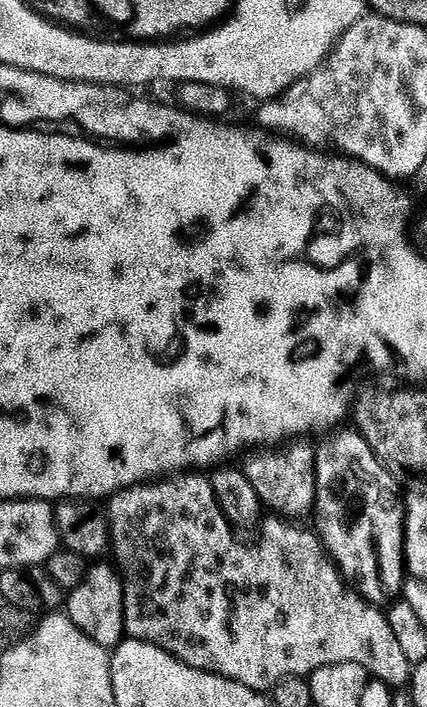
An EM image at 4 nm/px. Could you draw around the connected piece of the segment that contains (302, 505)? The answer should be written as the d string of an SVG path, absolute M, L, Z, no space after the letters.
M292 438L279 446L264 446L259 450L252 450L248 457L242 463L244 478L249 486L255 490L257 497L262 501L265 500L269 509L275 510L281 517L287 516L304 516L313 511L316 502L316 448L304 438Z

